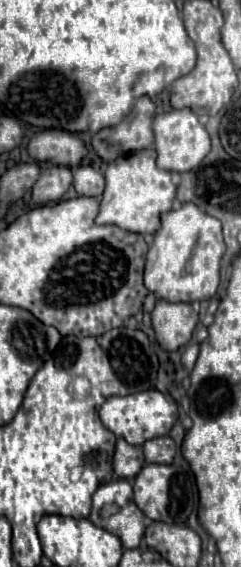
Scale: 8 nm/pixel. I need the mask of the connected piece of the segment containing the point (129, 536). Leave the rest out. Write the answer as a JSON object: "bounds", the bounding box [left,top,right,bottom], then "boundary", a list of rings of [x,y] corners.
{"bounds":[88,479,146,549],"boundary":[[[114,479],[96,489],[88,519],[114,533],[124,549],[138,547],[146,529],[144,513],[134,505],[132,487],[126,479]]]}

